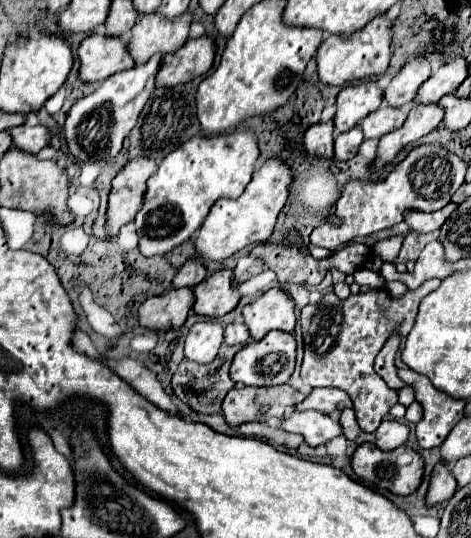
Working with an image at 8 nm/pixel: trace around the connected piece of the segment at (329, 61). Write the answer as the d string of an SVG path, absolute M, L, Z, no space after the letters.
M378 16L374 18L374 22L370 22L370 26L366 26L366 30L358 30L354 38L322 40L316 52L320 82L324 86L344 86L344 84L352 84L386 72L390 62L390 28L392 28L392 22L388 22L384 16Z

